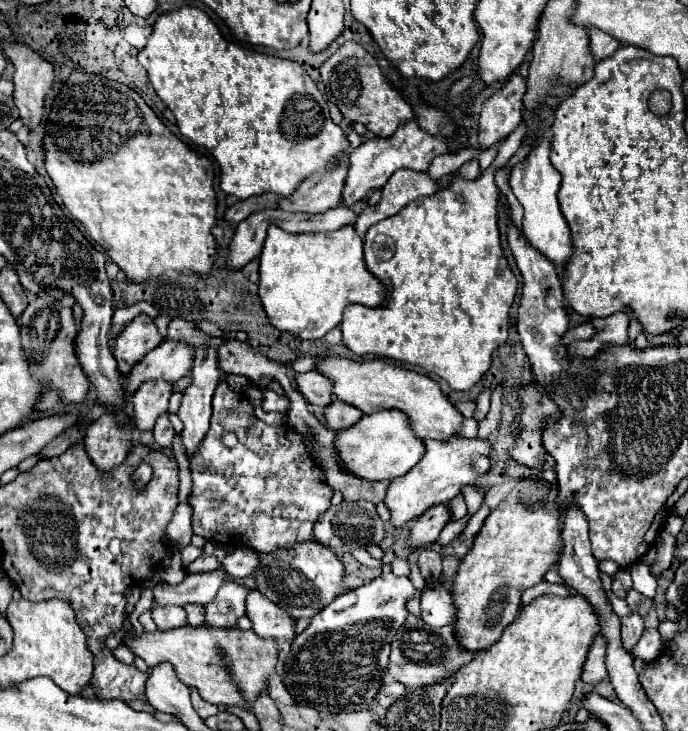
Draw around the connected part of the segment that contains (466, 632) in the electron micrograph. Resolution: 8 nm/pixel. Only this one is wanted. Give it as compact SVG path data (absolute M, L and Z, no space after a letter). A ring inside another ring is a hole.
M540 471L536 478L521 478L519 484L509 492L509 496L485 518L481 530L475 536L473 548L463 556L461 568L453 578L451 596L457 606L457 624L455 632L463 648L481 650L489 648L499 640L503 628L511 624L521 610L521 596L527 588L539 584L547 570L557 562L561 550L561 508L557 504L557 480L555 471Z

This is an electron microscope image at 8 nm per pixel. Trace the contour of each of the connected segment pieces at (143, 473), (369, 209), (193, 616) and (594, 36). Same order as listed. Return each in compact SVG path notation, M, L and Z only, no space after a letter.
M141 464L141 468L137 468L135 470L135 476L133 476L133 480L135 480L135 484L139 486L139 488L143 488L149 480L151 480L151 466L147 466L147 464Z
M397 170L389 182L381 190L381 200L375 206L365 206L365 210L357 216L355 230L363 238L369 226L377 224L379 220L397 214L409 202L435 194L439 190L437 180L433 180L427 172L413 172L413 170Z
M185 604L183 608L185 608L185 612L187 612L187 620L189 620L191 626L201 626L201 624L203 624L203 614L201 614L203 606L197 606L197 604Z
M595 28L589 30L589 50L595 60L607 58L617 46L619 46L619 42L613 36L609 36L601 30L595 30Z

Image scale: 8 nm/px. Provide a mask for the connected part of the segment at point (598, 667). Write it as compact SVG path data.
M597 636L593 640L581 680L587 684L599 684L601 680L605 680L605 636Z

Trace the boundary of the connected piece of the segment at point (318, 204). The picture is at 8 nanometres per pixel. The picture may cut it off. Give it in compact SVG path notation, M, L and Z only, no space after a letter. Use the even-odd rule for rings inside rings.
M347 160L331 172L317 172L309 176L289 198L281 198L279 208L287 212L319 214L341 204L341 190L347 178Z

